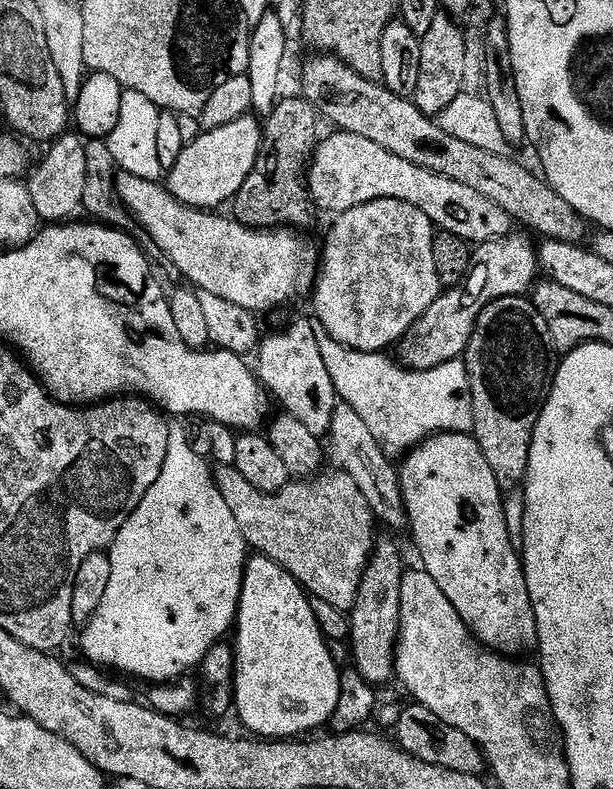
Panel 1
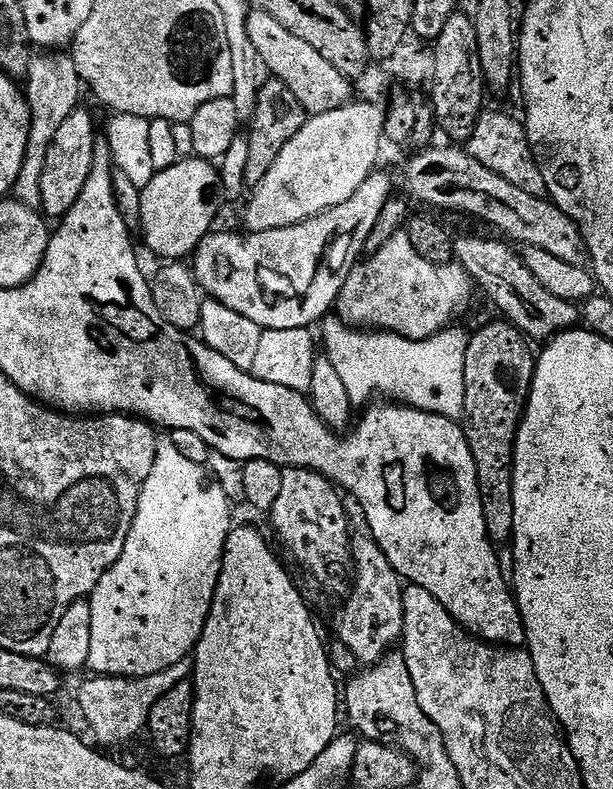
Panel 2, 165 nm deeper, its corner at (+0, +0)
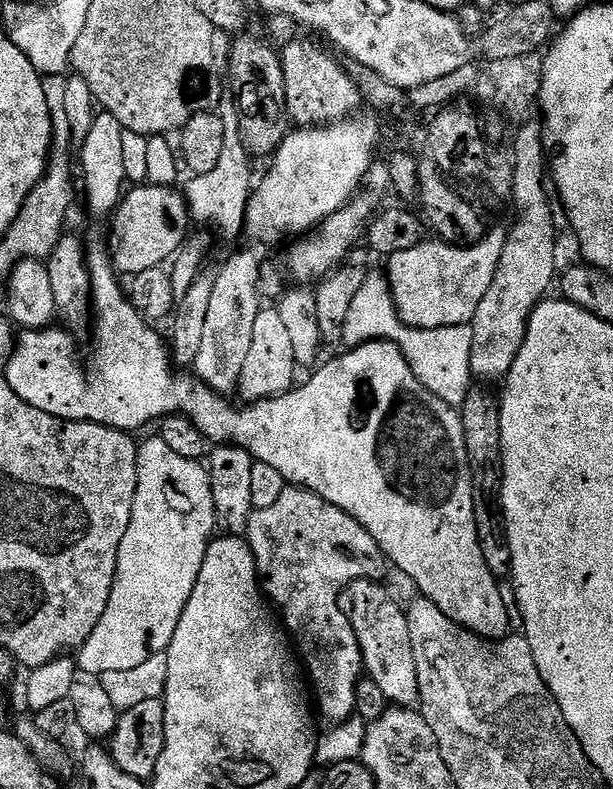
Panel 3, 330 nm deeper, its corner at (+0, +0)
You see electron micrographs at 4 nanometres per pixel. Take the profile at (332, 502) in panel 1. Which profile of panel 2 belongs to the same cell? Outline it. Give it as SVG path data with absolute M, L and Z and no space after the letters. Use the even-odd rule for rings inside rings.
M371 535L352 536L352 568L354 579L347 593L348 601L336 616L335 635L350 646L354 658L364 666L377 664L401 643L404 635L404 590L400 575L390 566L390 558L382 554Z

